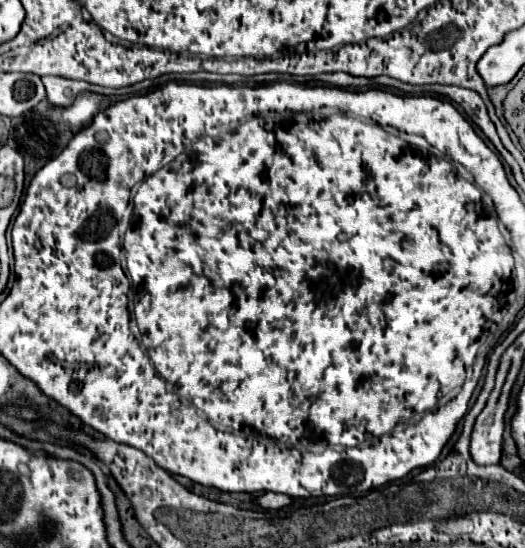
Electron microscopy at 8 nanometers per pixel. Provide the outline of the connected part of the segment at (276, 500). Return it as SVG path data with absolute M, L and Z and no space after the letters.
M264 494L256 500L262 508L268 508L268 510L280 510L280 508L286 508L286 506L292 506L294 500L290 496L282 496L282 494Z

